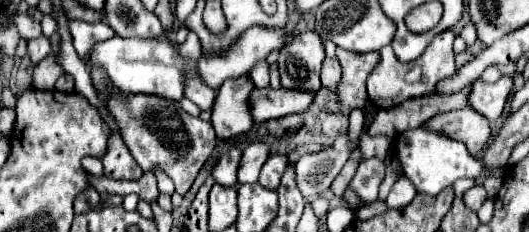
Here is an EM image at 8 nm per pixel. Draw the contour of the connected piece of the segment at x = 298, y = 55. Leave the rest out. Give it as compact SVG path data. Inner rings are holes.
M305 31L297 37L293 37L291 43L283 45L279 51L279 77L281 77L281 85L287 89L303 89L303 91L317 91L321 87L319 83L319 73L321 73L321 65L325 59L325 49L323 49L323 41L315 31Z

